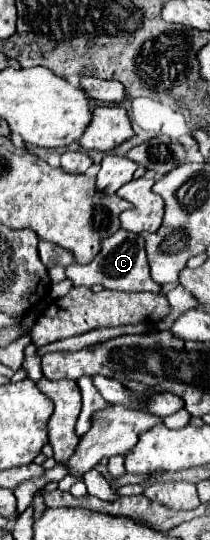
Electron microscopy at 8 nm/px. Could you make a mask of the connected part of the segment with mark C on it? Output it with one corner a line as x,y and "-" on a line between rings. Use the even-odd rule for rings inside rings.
118,230
116,234
104,238
100,254
88,264
88,266
74,266
70,264
66,268
66,278
74,286
94,286
102,284
108,290
120,290
120,292
156,292
160,294
160,284
156,284
150,278
148,272
148,260
146,260
146,250
144,250
144,238
128,232
128,230

